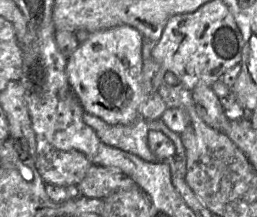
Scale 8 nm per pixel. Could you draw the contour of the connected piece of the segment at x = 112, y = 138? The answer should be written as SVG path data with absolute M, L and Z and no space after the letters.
M85 112L83 121L95 131L99 139L106 145L137 155L148 162L160 162L148 147L148 132L150 130L148 122L151 120L139 117L128 125L112 125Z

